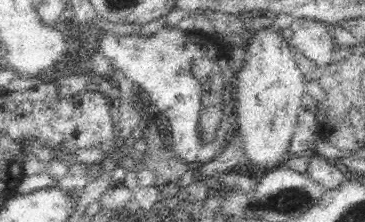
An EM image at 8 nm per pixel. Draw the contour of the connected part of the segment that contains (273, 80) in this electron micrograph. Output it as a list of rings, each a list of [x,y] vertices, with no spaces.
[[[276,25],[253,31],[253,36],[244,43],[247,54],[243,67],[235,72],[232,90],[232,107],[235,110],[233,117],[241,128],[245,160],[249,160],[249,164],[261,172],[285,164],[290,156],[289,144],[302,109],[303,92],[306,90],[306,78],[301,74],[293,74],[297,64],[295,58],[291,58],[293,54],[289,50],[290,42],[279,31]]]

